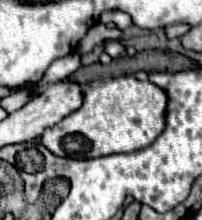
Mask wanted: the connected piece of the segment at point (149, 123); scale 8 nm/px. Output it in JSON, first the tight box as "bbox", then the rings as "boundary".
{"bbox":[42,75,168,159],"boundary":[[[134,75],[124,77],[112,77],[93,81],[84,87],[84,105],[64,117],[54,127],[46,129],[42,133],[42,143],[46,149],[50,149],[58,157],[70,157],[70,159],[82,159],[82,157],[102,157],[112,153],[132,153],[136,149],[148,147],[164,131],[164,111],[168,105],[168,95],[160,91],[150,81],[138,81]]]}

